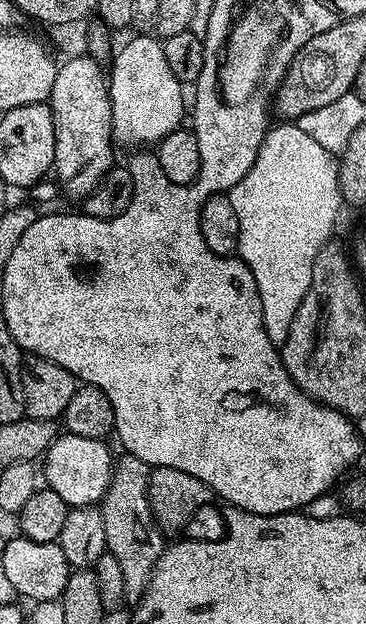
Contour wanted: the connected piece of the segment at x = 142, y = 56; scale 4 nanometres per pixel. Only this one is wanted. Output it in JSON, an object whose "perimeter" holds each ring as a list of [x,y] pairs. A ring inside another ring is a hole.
{"perimeter":[[[137,33],[132,36],[121,48],[116,48],[112,56],[113,68],[108,68],[107,82],[109,85],[109,100],[111,101],[111,129],[112,140],[118,148],[149,149],[161,142],[171,132],[180,128],[184,113],[187,113],[183,84],[175,77],[161,48],[162,40],[149,33]]]}

